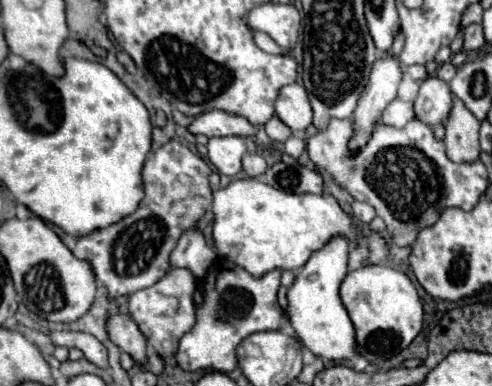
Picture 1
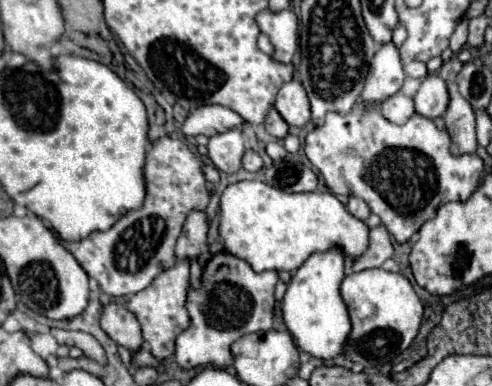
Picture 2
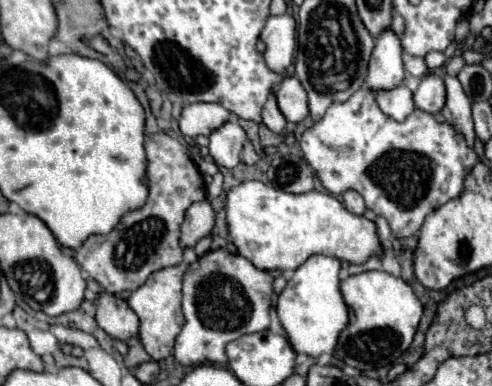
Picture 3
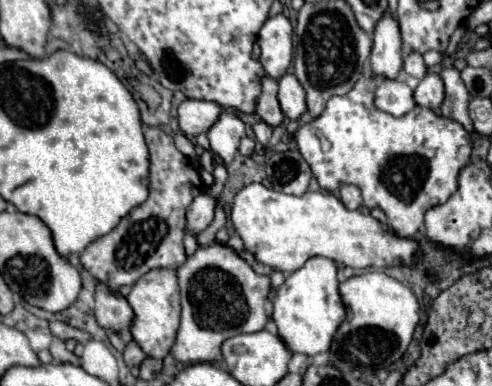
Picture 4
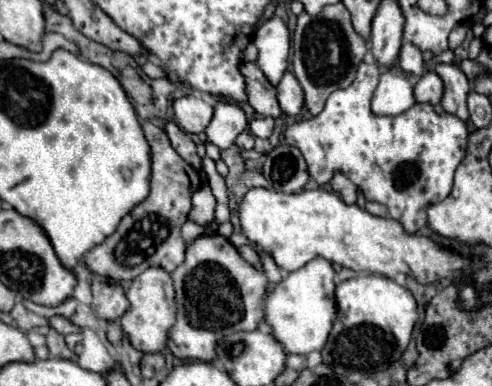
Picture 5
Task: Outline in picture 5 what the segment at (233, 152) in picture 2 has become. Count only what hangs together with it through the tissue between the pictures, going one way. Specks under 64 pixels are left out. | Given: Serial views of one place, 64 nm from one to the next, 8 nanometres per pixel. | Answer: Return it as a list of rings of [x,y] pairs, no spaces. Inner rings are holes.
[[[218,100],[214,104],[214,116],[206,128],[206,134],[212,144],[226,150],[230,144],[234,144],[236,136],[246,128],[248,128],[248,120],[244,110],[238,104]]]

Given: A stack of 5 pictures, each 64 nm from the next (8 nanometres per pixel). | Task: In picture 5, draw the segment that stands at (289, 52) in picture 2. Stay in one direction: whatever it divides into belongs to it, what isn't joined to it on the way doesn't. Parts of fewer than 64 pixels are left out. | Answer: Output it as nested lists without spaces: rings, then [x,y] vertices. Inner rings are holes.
[[[270,18],[254,34],[254,44],[258,48],[258,68],[264,72],[268,82],[274,86],[280,82],[290,52],[290,32],[280,18]]]

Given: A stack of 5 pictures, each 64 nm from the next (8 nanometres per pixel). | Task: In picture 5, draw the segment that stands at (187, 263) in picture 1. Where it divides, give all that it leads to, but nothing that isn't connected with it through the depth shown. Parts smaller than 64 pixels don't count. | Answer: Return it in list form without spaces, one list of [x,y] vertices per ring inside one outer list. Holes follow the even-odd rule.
[[[204,184],[200,190],[196,190],[192,194],[192,210],[190,210],[188,218],[206,226],[208,222],[214,220],[214,208],[216,208],[216,198],[210,192],[208,184]]]

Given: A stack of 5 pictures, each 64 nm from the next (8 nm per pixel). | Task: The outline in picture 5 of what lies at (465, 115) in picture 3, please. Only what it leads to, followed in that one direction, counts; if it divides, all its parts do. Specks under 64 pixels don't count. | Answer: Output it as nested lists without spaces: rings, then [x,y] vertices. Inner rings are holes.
[[[438,64],[434,72],[444,80],[442,108],[454,116],[460,116],[466,122],[470,116],[466,108],[466,96],[470,90],[466,74],[454,64]]]

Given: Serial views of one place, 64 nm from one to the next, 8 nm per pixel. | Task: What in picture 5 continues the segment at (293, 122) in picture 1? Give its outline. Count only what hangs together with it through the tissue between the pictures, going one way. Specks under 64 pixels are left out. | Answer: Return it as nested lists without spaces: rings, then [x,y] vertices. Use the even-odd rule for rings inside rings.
[[[290,70],[284,72],[280,84],[276,86],[276,92],[278,92],[278,102],[280,102],[282,112],[296,116],[304,104],[304,94],[302,94],[302,88],[300,88],[296,76]]]

